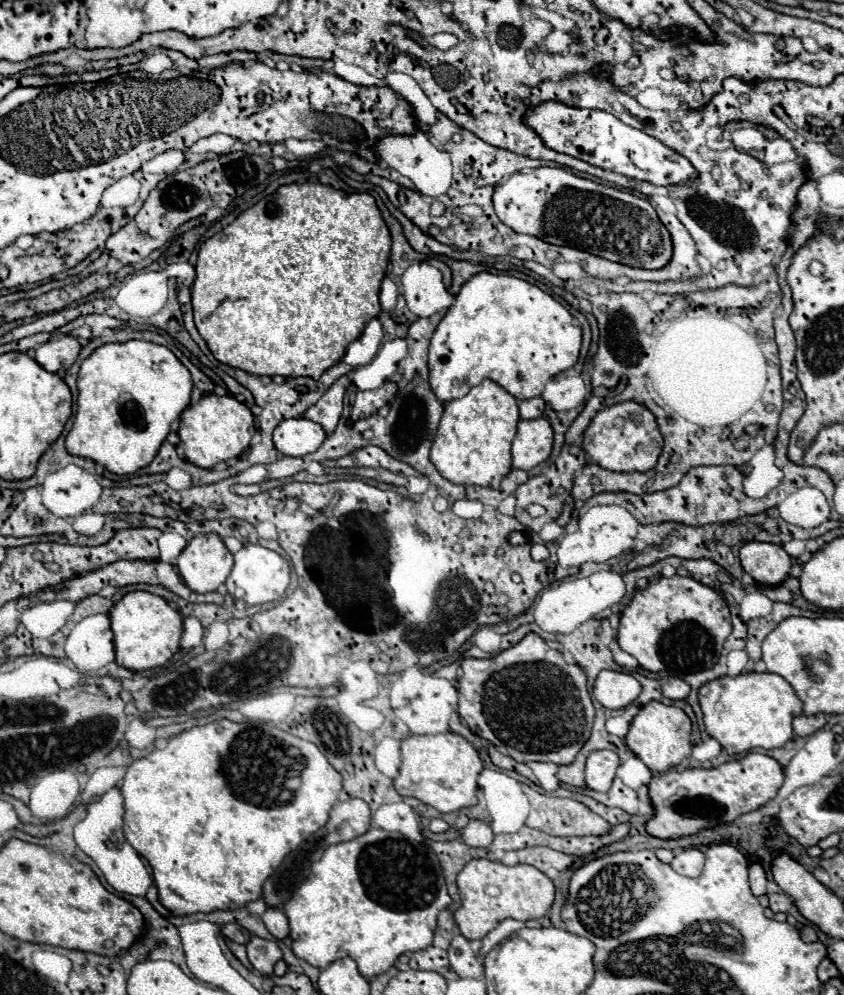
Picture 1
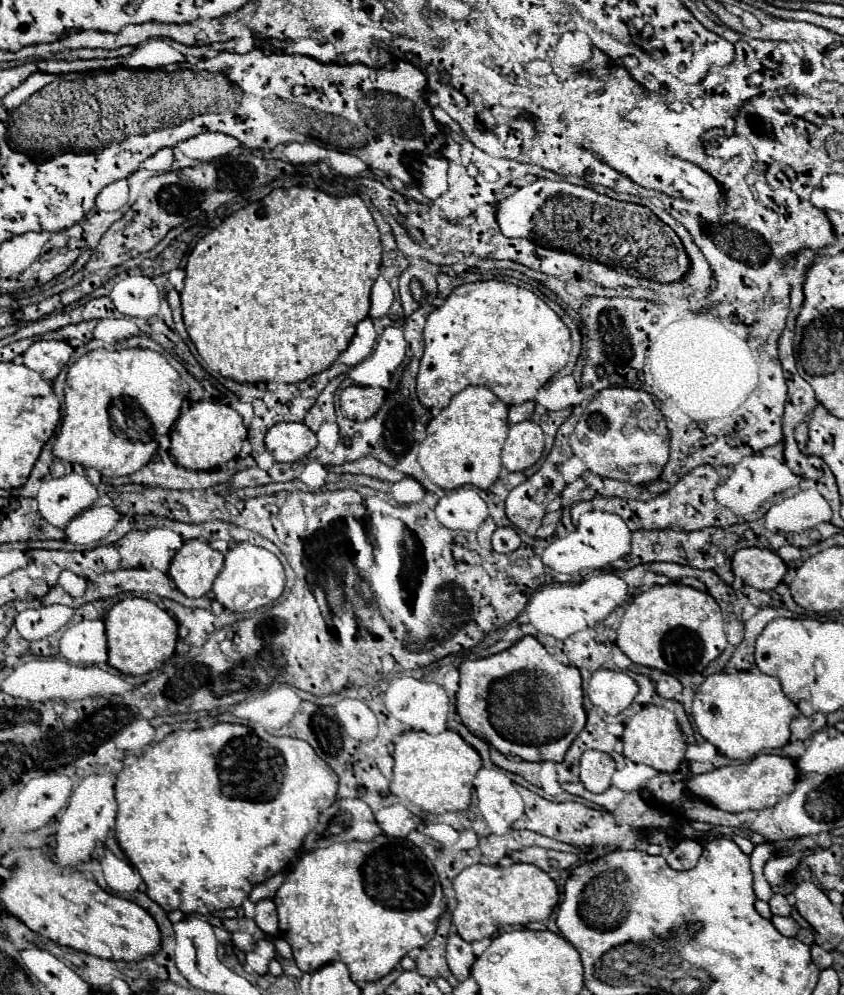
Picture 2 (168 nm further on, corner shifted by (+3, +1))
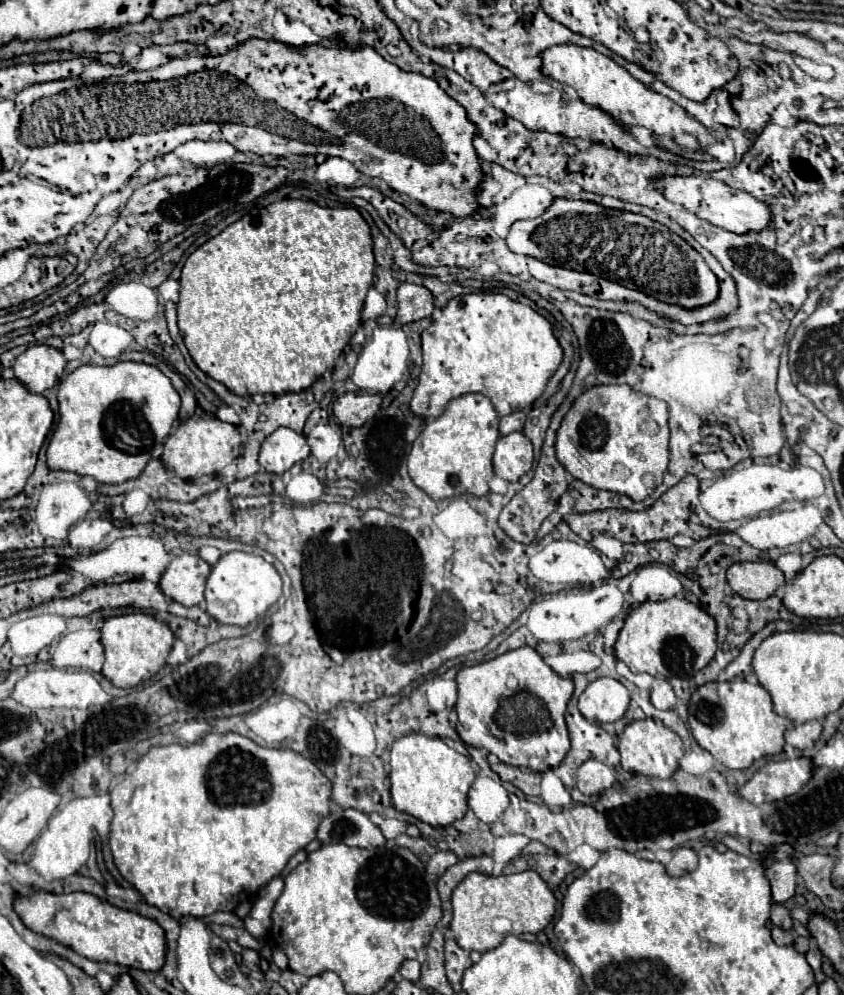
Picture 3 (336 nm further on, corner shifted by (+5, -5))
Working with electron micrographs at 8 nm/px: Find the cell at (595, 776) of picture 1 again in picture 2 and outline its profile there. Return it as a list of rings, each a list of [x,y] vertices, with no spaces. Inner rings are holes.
[[[597,750],[583,752],[579,764],[579,780],[591,792],[605,792],[611,786],[611,774],[615,770],[615,760]]]

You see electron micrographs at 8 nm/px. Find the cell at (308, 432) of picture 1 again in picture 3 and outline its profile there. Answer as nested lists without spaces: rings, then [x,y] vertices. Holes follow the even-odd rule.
[[[279,428],[269,434],[259,452],[259,464],[273,474],[283,474],[295,462],[301,462],[309,456],[309,444],[303,434],[291,428]]]

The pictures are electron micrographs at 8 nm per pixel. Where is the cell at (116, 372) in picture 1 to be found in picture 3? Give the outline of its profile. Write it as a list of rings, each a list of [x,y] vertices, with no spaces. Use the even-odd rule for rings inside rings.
[[[117,362],[113,366],[83,364],[59,384],[59,422],[47,446],[47,464],[51,470],[71,470],[81,476],[93,476],[97,482],[121,484],[137,478],[151,458],[157,442],[163,442],[179,416],[181,396],[171,380],[145,362]]]

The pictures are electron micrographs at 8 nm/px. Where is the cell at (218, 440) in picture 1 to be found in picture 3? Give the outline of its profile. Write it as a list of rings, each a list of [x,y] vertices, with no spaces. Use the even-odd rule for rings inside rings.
[[[187,418],[181,422],[179,430],[171,434],[165,440],[165,450],[163,450],[163,464],[167,466],[169,472],[193,480],[205,474],[217,474],[221,472],[227,464],[231,464],[241,452],[241,434],[237,426],[221,422],[219,418]]]

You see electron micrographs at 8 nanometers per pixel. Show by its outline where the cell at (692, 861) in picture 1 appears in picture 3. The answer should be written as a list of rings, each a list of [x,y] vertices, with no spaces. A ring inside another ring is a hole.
[[[681,846],[681,848],[673,850],[673,858],[665,868],[667,868],[669,876],[683,876],[683,874],[695,870],[695,866],[697,866],[697,852],[693,848]]]

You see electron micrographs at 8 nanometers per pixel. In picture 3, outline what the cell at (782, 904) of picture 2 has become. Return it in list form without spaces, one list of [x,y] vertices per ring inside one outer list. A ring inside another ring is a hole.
[[[781,904],[773,906],[773,910],[771,910],[771,922],[773,922],[773,926],[785,928],[785,930],[791,930],[791,926],[793,926],[789,910],[785,906],[781,906]]]

